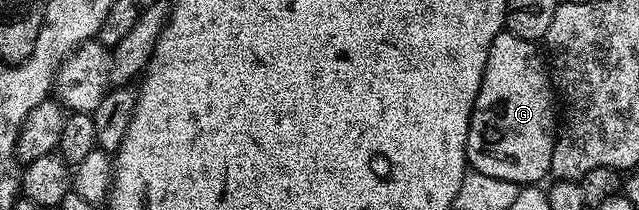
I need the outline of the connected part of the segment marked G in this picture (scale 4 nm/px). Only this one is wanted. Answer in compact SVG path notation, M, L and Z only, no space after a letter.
M505 29L492 41L480 93L472 109L466 142L466 162L473 170L519 185L538 185L543 182L542 178L550 175L556 138L556 88L543 56L541 59L534 47L537 46L531 40L516 37Z

